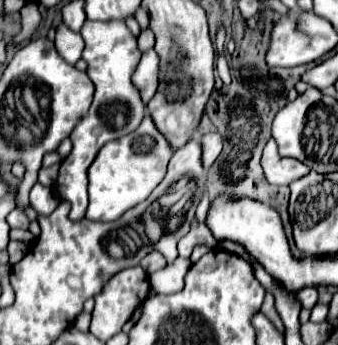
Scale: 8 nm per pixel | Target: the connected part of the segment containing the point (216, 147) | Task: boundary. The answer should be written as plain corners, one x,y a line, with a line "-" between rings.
207,133
201,137
201,143
203,143
203,165
205,169
209,169
223,149
223,137
219,133

